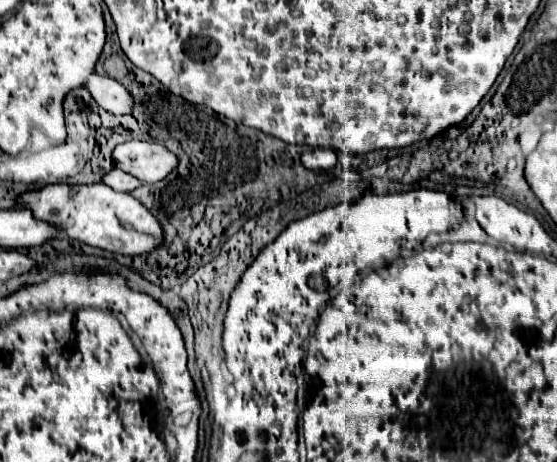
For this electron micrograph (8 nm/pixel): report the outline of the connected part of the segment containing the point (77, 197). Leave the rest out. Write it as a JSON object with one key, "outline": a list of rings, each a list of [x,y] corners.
{"outline":[[[49,185],[41,191],[21,195],[17,207],[29,207],[35,217],[63,227],[63,231],[81,243],[99,247],[119,255],[141,255],[151,253],[165,243],[161,223],[151,211],[131,197],[129,193],[117,193],[111,187],[99,185]]]}

